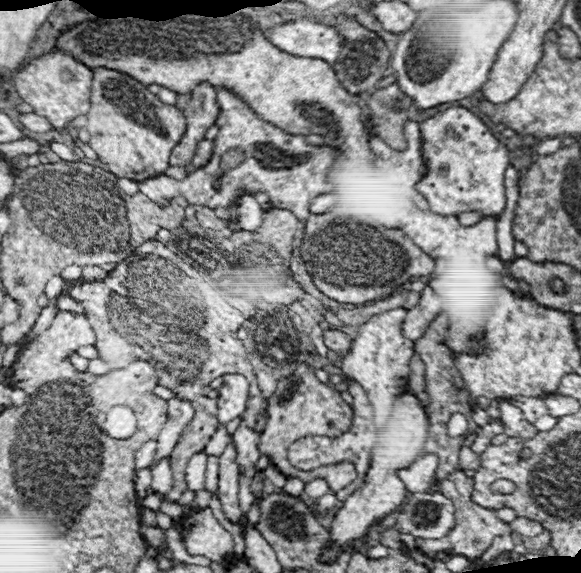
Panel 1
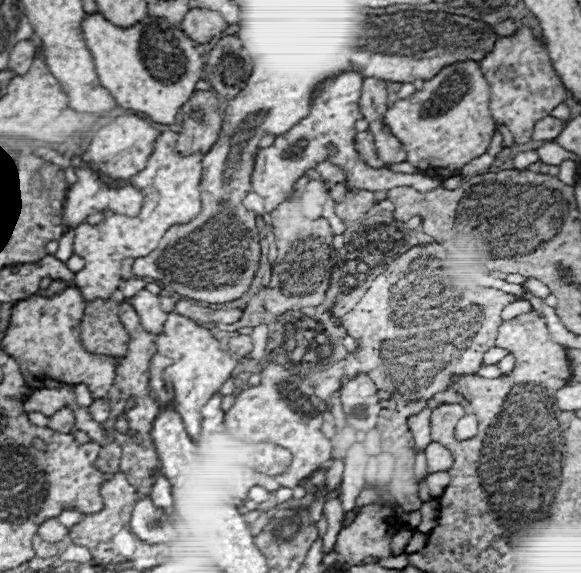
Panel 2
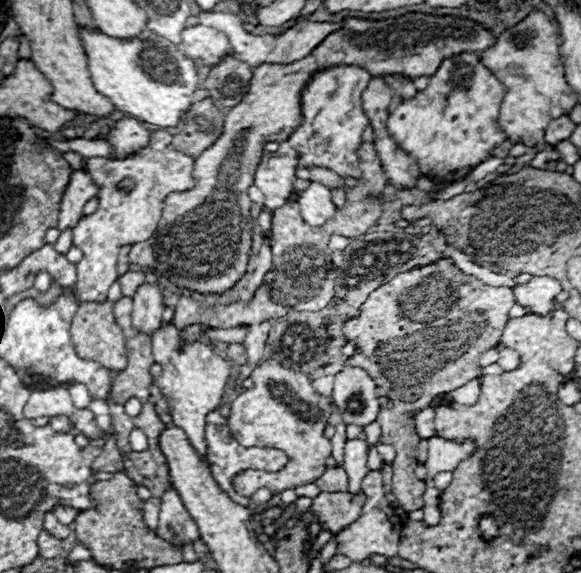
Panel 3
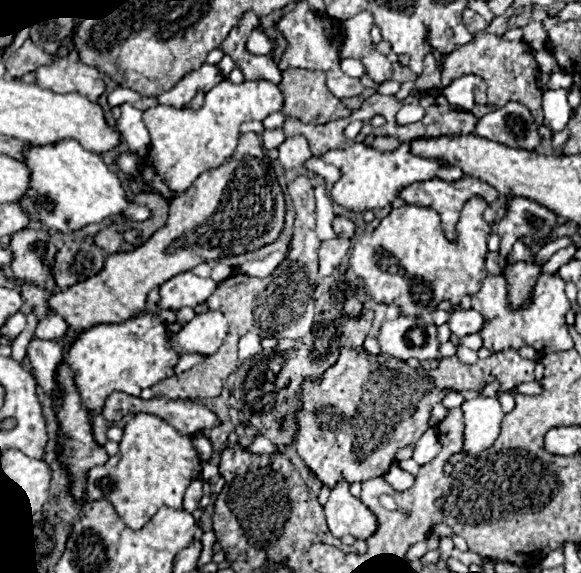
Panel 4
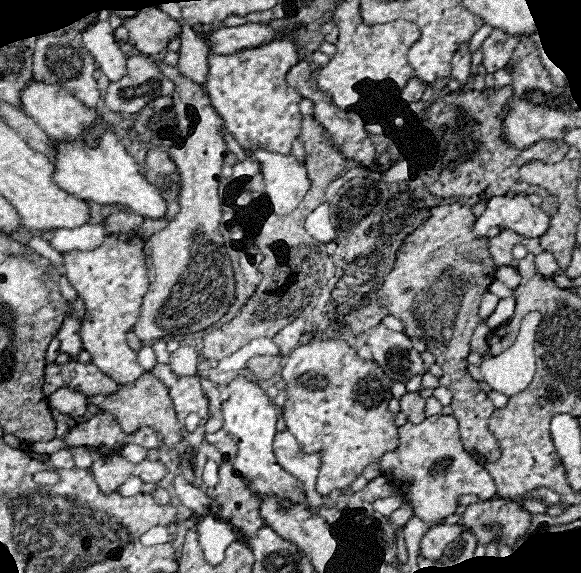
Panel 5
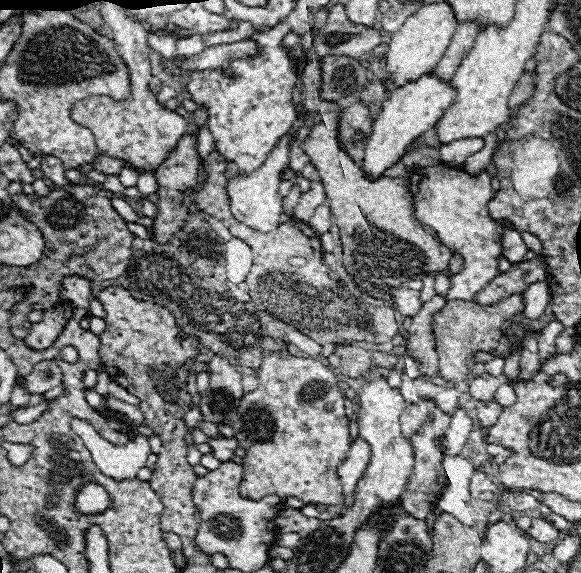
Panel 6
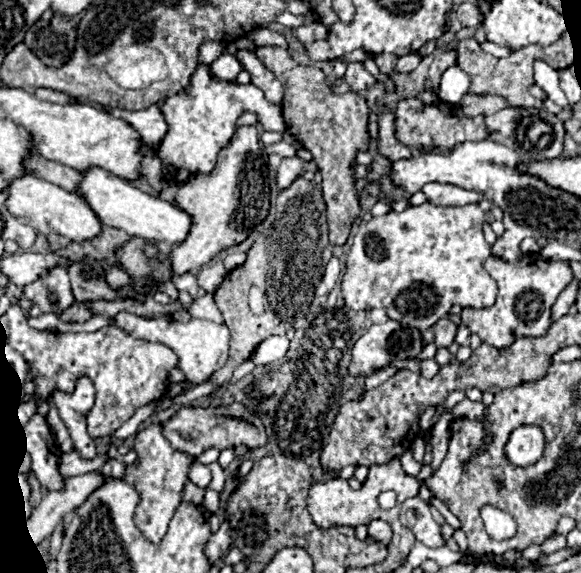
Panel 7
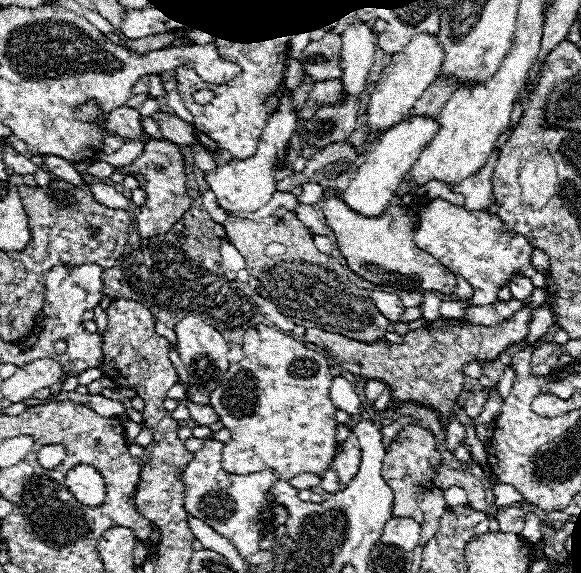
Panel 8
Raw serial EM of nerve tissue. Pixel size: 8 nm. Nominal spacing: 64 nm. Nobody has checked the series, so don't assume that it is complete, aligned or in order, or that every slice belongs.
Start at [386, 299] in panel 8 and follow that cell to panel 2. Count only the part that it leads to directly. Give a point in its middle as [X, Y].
[146, 305]

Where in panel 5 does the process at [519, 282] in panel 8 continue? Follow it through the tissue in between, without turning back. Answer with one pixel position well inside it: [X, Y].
[68, 336]

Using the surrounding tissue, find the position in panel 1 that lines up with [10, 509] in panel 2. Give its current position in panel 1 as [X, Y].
[571, 503]

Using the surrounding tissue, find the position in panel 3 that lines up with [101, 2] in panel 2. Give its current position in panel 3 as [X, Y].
[89, 0]

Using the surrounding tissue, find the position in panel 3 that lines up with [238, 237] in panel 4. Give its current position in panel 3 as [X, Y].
[230, 228]

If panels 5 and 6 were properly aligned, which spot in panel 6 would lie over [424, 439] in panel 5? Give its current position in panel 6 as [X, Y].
[228, 491]

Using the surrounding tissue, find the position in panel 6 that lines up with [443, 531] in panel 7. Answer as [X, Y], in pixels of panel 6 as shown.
[24, 400]

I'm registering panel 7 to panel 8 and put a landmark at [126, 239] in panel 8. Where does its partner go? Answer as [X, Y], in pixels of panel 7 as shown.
[280, 459]

